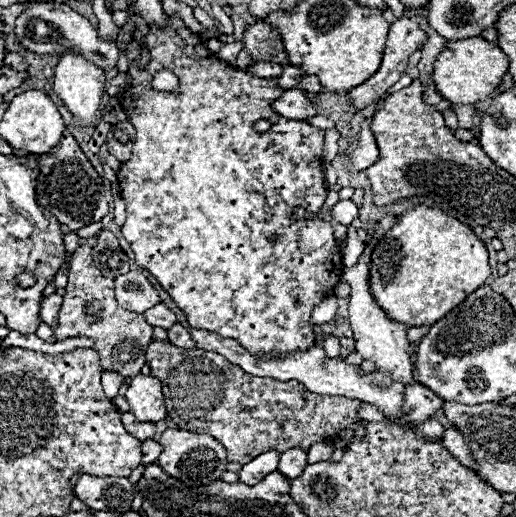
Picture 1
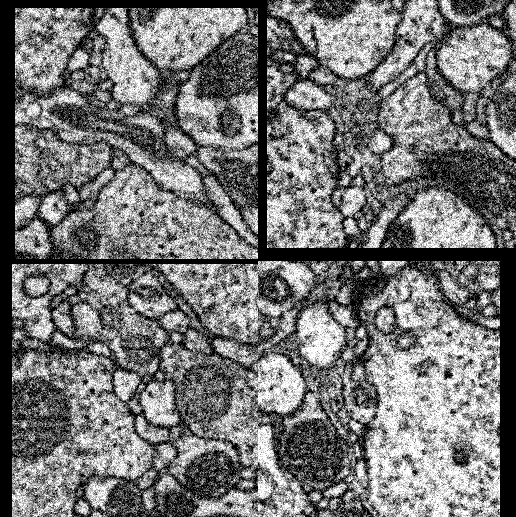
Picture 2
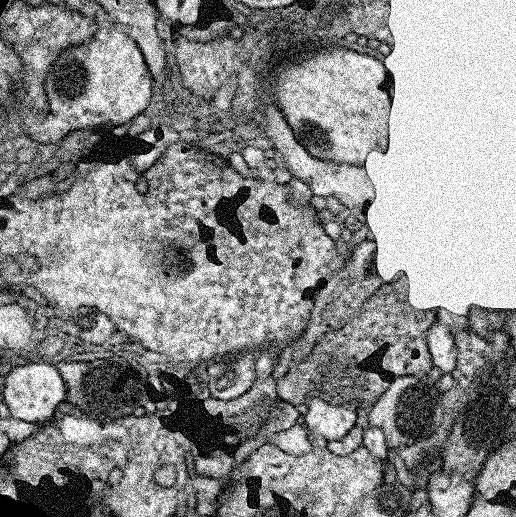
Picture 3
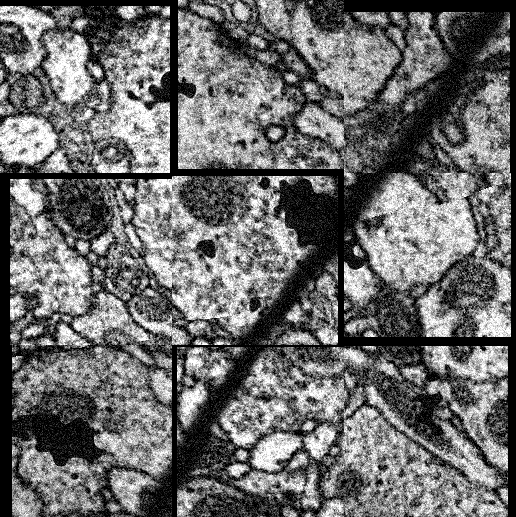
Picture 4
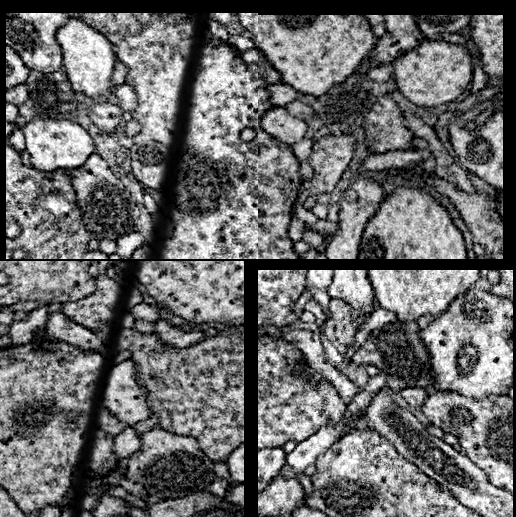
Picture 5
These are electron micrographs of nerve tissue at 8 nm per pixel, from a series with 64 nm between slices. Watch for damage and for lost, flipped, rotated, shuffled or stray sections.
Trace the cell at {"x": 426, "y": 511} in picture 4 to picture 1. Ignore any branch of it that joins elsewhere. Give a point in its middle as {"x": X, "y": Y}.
{"x": 410, "y": 496}

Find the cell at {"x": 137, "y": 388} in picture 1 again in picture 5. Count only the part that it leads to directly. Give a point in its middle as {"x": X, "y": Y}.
{"x": 124, "y": 399}

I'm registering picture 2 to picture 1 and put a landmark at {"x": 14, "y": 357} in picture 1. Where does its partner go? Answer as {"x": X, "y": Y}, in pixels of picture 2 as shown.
{"x": 26, "y": 362}

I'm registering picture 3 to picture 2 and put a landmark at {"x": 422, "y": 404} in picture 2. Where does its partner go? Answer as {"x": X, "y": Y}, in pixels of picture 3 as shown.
{"x": 120, "y": 271}

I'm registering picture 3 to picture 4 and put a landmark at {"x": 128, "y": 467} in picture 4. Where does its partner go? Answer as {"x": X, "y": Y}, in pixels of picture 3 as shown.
{"x": 350, "y": 507}

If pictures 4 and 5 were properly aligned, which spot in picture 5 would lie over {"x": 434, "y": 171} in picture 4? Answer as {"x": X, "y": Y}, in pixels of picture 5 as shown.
{"x": 457, "y": 187}

